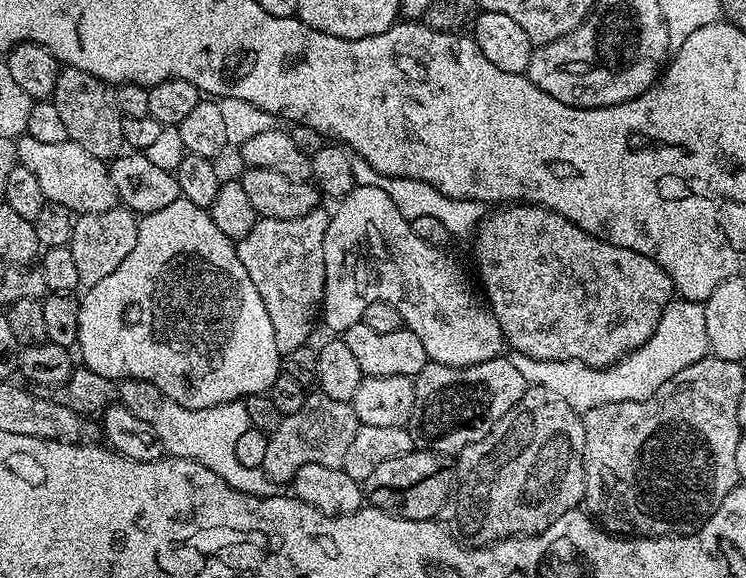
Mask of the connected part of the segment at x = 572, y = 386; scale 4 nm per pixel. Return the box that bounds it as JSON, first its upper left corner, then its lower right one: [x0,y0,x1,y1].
[510,298,709,414]

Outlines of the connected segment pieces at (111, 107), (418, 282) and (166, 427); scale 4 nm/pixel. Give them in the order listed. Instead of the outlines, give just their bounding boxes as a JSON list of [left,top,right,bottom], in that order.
[[52,67,125,162],[322,184,506,368],[155,400,274,496]]

